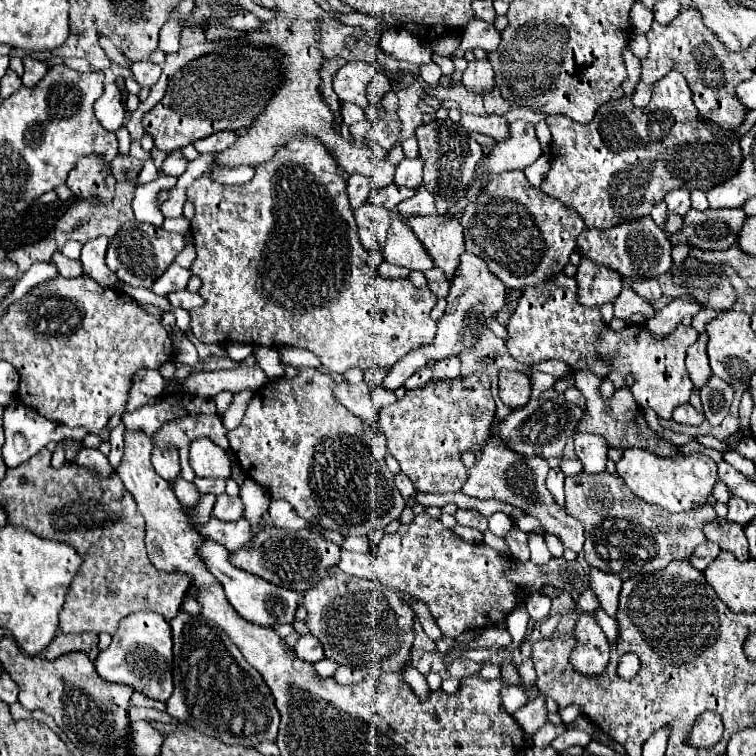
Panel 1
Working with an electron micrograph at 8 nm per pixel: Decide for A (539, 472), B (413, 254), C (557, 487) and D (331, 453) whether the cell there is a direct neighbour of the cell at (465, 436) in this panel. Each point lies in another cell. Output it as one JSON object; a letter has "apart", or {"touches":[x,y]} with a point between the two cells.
{"A":{"touches":[466,479]},"B":"apart","C":"apart","D":{"touches":[385,439]}}

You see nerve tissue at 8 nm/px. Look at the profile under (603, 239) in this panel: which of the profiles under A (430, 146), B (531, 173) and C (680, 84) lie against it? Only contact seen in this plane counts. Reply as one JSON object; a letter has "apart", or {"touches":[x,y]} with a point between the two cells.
{"A":"apart","B":"apart","C":{"touches":[618,224]}}

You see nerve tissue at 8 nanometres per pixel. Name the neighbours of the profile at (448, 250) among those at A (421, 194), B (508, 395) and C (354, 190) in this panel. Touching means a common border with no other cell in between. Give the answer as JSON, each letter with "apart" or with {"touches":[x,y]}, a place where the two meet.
{"A":{"touches":[417,215]},"B":"apart","C":"apart"}

